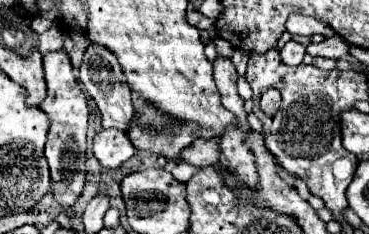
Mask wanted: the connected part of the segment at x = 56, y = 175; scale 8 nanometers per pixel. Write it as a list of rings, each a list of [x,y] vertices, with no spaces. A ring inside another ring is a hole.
[[[55,51],[43,57],[45,65],[45,83],[47,83],[47,97],[39,105],[51,119],[51,129],[45,143],[45,157],[51,169],[51,187],[53,195],[61,205],[71,207],[85,189],[85,151],[87,151],[87,99],[73,75],[71,61],[65,51]]]

